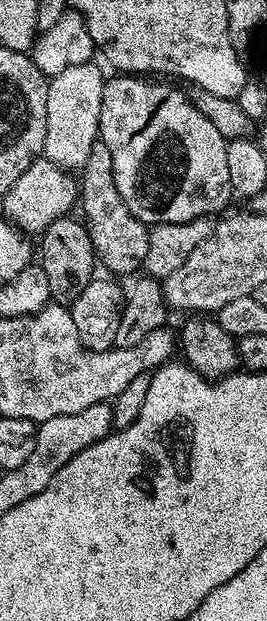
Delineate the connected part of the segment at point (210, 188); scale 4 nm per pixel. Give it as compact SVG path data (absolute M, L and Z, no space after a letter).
M142 76L114 77L118 78L111 77L102 93L98 137L108 144L108 152L112 152L116 192L120 192L120 200L128 204L132 216L147 224L180 224L221 215L232 194L226 151L228 140L216 132L216 124L201 114L185 93L181 94L174 86L165 86L162 80L147 80Z

